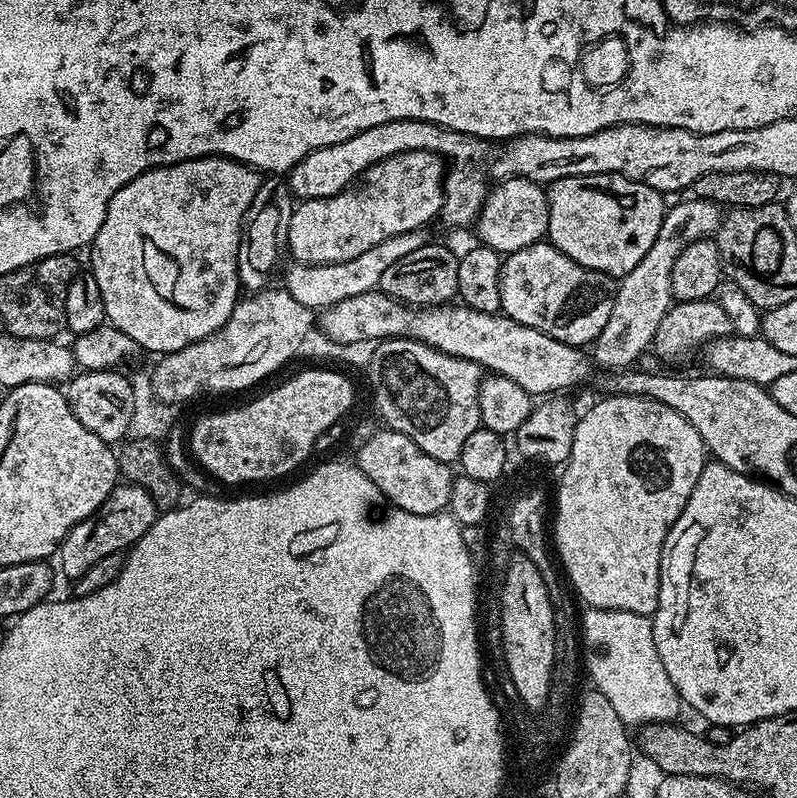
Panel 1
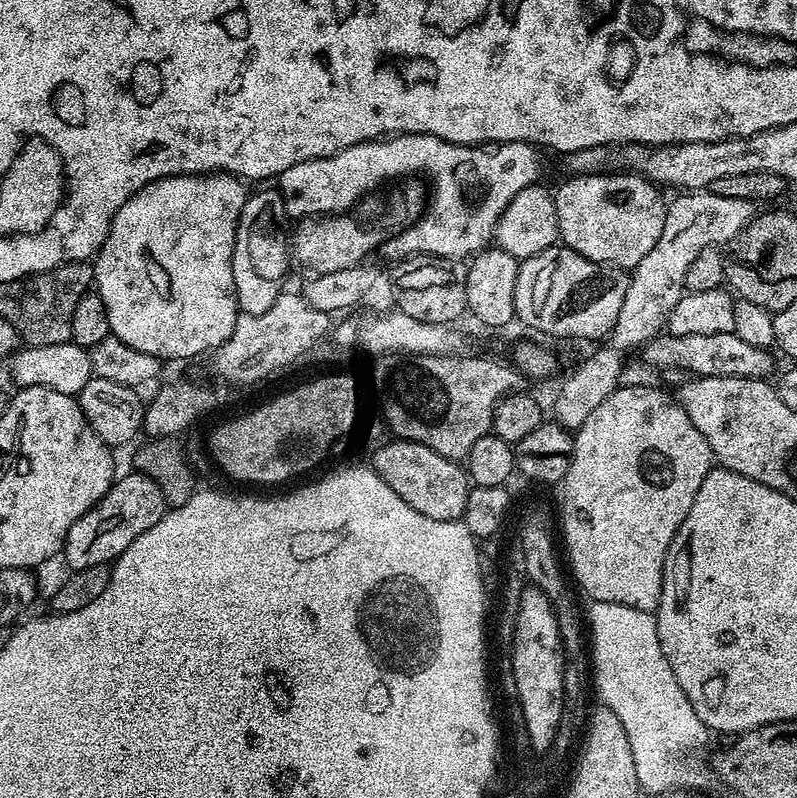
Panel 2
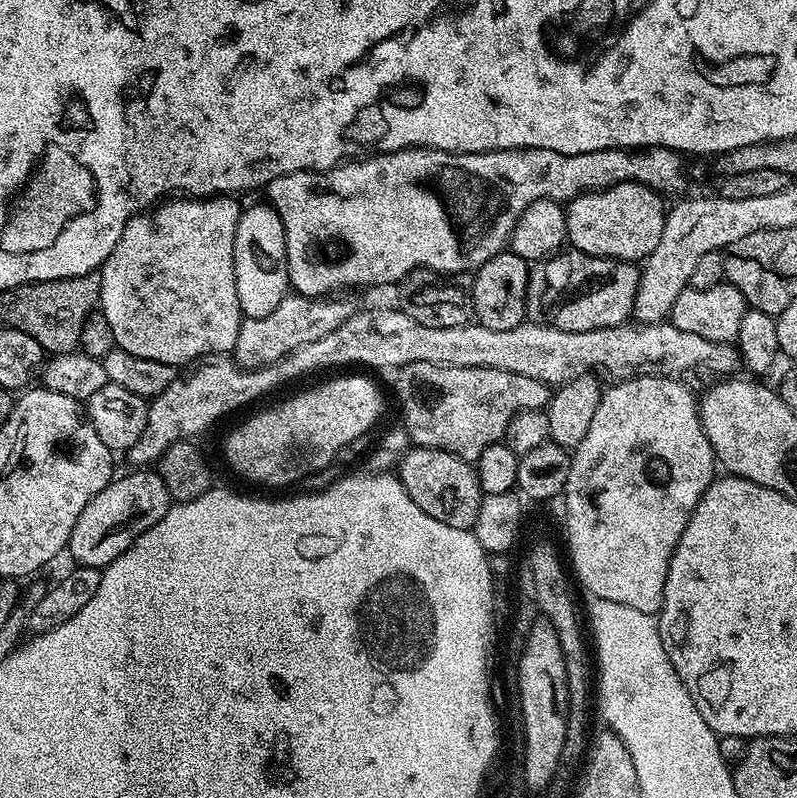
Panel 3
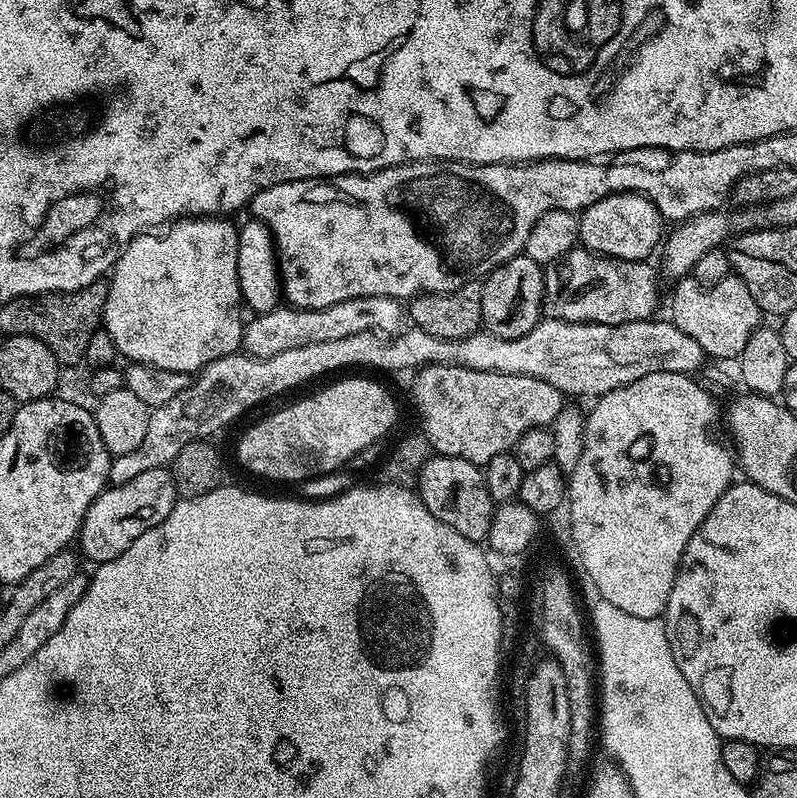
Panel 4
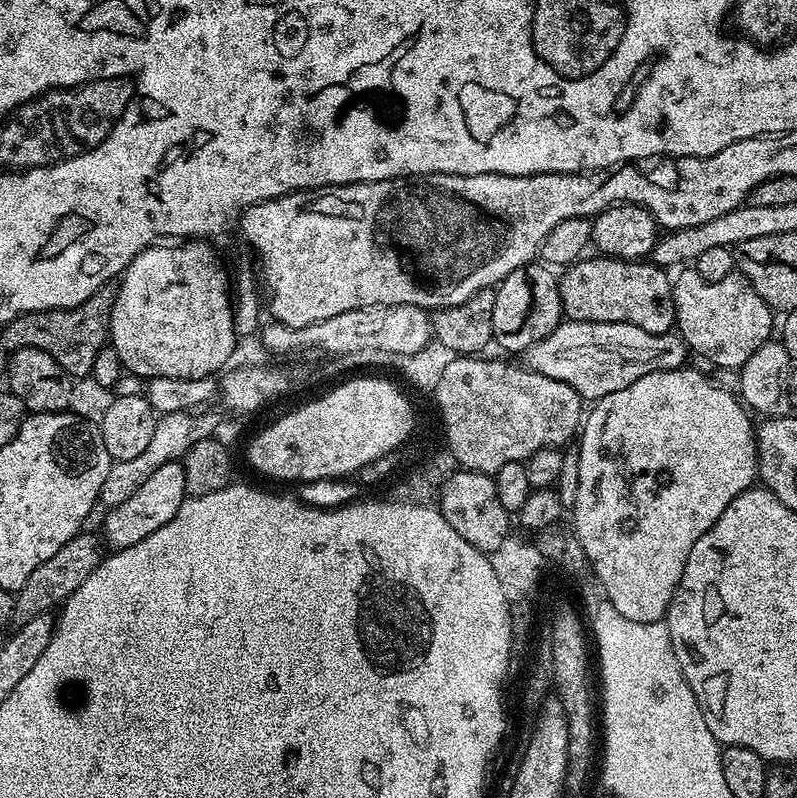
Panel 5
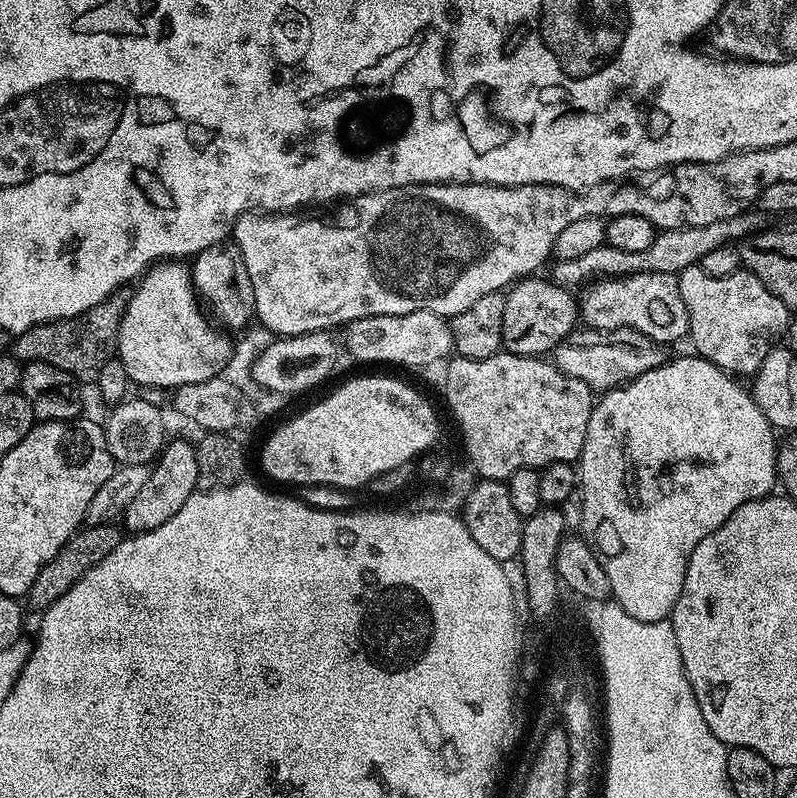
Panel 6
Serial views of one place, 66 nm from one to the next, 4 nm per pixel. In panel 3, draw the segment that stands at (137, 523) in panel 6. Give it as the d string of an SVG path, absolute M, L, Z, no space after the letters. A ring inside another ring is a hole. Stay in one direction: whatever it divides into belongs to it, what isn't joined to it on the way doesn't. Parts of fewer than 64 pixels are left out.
M132 470L129 476L117 475L100 491L97 496L90 498L86 510L78 514L78 522L74 522L74 530L68 539L67 555L76 559L75 563L81 568L107 568L110 562L114 562L129 546L134 543L154 522L158 522L168 512L173 498L166 490L166 482L162 482L159 471L156 470Z

